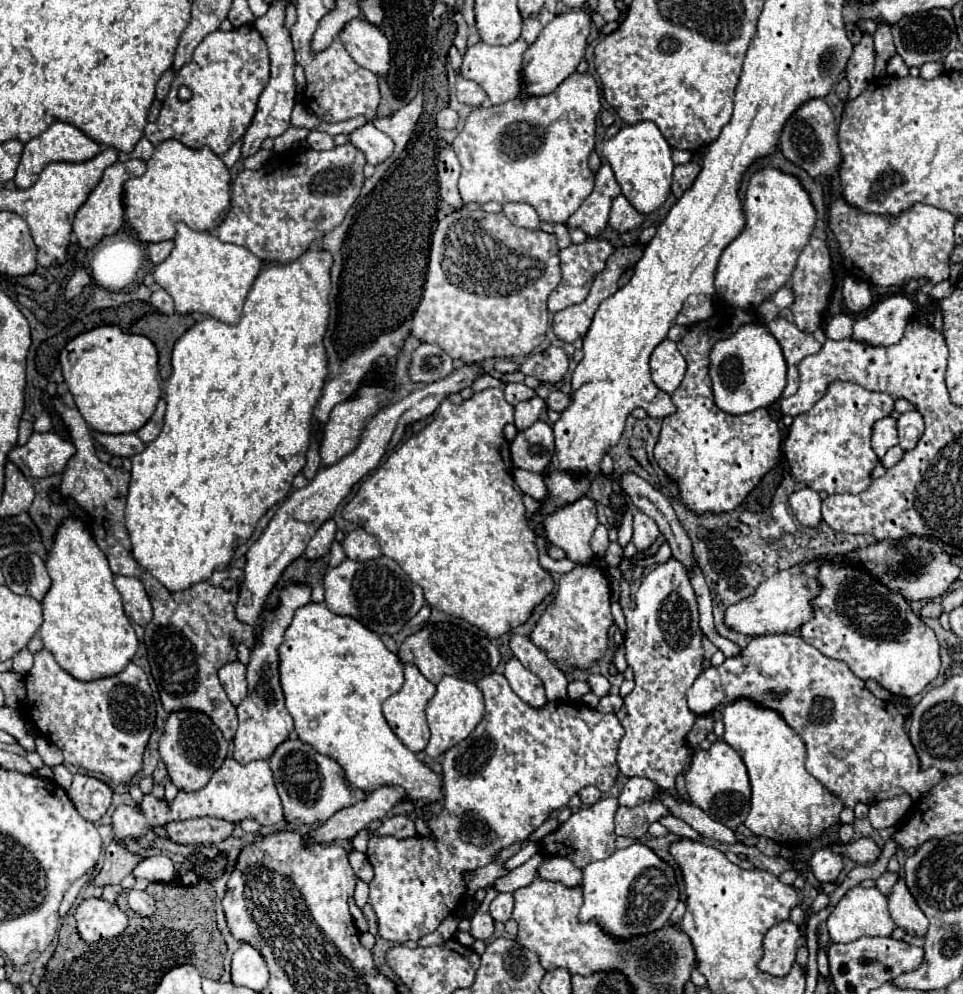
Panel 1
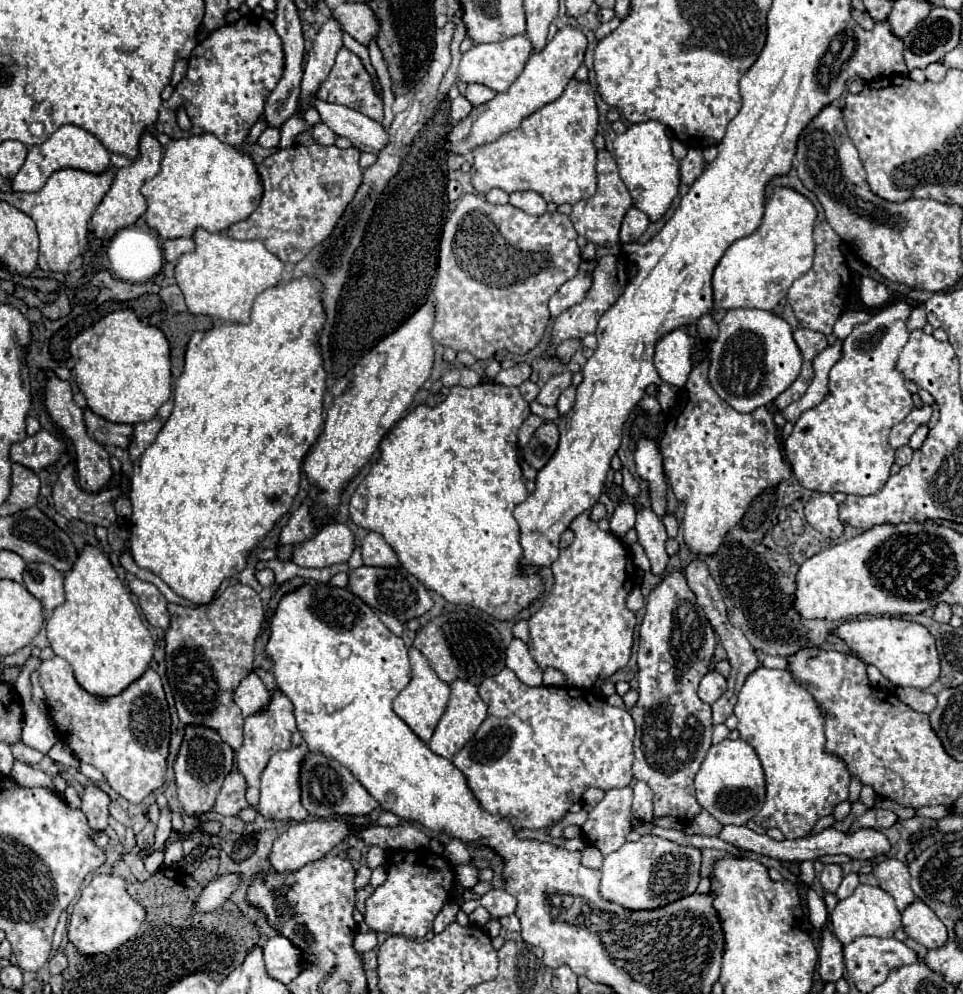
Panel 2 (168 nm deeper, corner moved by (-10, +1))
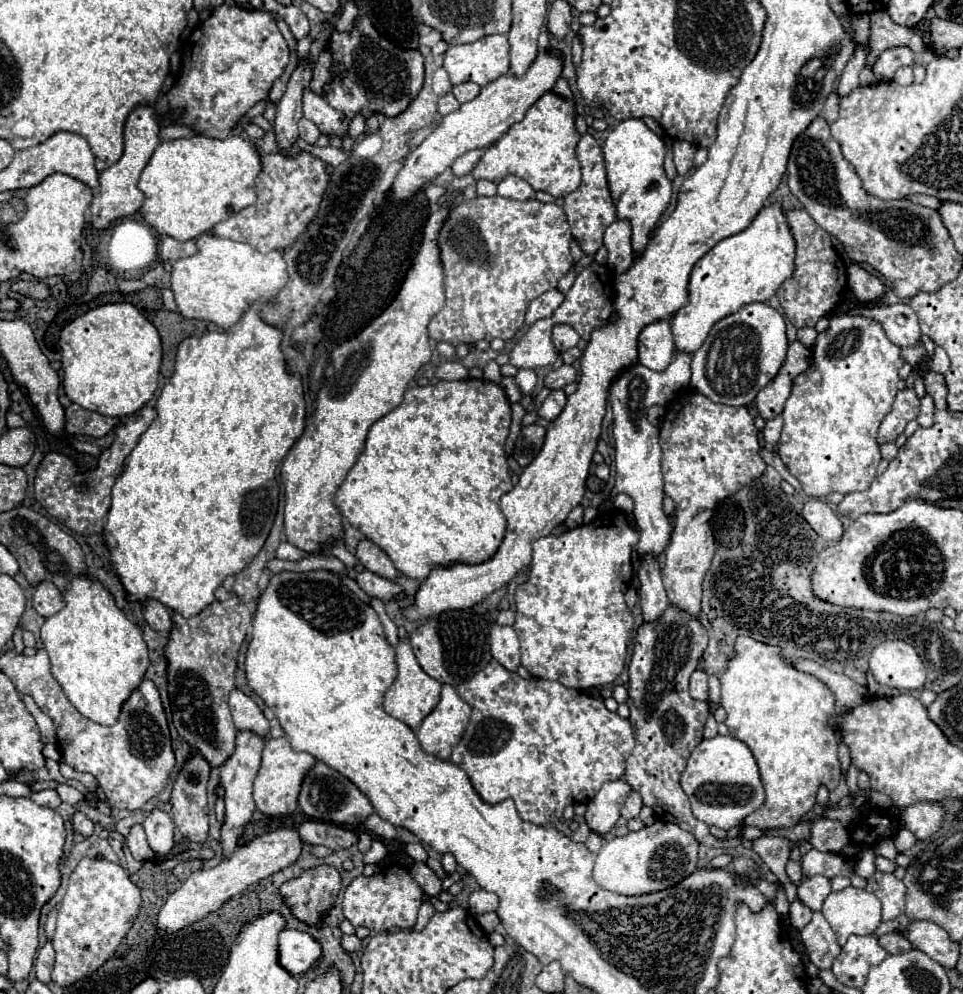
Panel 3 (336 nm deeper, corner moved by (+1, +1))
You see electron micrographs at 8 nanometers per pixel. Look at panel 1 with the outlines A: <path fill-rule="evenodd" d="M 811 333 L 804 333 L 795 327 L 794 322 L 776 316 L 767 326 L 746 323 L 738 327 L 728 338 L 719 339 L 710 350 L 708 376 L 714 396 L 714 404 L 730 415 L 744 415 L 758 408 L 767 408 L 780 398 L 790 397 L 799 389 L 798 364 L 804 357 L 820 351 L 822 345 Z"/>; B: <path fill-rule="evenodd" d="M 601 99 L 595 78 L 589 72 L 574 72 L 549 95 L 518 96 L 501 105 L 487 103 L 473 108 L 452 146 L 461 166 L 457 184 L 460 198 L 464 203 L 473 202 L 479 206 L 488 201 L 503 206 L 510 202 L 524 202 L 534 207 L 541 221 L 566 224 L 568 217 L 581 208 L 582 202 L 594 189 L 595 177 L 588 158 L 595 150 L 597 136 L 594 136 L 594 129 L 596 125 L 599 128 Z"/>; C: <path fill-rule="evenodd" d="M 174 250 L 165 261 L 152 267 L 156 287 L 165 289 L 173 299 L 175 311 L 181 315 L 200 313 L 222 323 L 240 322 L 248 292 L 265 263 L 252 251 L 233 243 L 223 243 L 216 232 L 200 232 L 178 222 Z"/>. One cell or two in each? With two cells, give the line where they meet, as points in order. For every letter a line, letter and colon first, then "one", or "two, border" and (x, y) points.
A: two, border (767, 326), (767, 330), (781, 348), (786, 364), (786, 383), (781, 390), (781, 397)
B: one
C: one

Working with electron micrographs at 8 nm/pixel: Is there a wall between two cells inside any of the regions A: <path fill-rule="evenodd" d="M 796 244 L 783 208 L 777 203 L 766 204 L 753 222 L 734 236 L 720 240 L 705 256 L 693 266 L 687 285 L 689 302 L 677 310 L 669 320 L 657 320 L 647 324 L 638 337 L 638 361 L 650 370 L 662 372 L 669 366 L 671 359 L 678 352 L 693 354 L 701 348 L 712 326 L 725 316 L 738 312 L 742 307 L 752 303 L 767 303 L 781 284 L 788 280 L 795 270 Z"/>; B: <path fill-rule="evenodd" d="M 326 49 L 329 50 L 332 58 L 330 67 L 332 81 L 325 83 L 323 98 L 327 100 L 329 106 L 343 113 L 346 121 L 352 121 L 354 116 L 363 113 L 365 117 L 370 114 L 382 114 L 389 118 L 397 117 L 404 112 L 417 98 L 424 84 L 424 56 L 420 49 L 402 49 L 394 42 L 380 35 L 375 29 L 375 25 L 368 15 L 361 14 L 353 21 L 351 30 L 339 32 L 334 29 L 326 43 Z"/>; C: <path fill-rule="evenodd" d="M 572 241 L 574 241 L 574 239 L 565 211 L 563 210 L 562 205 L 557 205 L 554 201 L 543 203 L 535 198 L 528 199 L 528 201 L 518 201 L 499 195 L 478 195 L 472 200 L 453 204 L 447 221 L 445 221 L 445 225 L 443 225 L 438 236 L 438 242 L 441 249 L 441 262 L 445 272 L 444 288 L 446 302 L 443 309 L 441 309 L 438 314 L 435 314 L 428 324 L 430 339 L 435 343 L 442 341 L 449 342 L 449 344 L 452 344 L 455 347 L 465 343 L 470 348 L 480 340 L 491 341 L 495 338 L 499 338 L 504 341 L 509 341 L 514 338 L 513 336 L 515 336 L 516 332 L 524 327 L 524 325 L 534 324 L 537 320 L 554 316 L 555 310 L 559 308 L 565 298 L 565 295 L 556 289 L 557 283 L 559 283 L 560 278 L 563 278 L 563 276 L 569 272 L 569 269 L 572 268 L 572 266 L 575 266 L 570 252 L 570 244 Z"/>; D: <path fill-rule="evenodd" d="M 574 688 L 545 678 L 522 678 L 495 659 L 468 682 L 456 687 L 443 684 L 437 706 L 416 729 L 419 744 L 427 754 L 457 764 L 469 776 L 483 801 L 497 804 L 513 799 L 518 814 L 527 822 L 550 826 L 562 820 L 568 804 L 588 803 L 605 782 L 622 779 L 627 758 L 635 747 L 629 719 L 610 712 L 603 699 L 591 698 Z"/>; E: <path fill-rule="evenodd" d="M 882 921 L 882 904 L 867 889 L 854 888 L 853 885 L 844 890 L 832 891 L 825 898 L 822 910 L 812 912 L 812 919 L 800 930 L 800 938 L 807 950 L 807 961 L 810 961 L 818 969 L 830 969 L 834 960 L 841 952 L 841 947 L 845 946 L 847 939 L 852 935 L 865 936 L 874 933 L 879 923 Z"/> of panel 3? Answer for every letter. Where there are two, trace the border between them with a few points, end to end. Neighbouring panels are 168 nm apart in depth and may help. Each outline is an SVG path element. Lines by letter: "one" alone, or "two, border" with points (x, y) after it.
A: two, border (669, 320), (668, 323), (676, 352)
B: one
C: two, border (555, 289), (544, 291), (528, 304), (524, 312), (525, 324)
D: two, border (456, 687), (455, 691), (470, 707), (470, 715), (460, 740), (452, 748), (450, 760)
E: two, border (819, 911), (830, 925), (836, 935), (836, 941), (841, 946)

